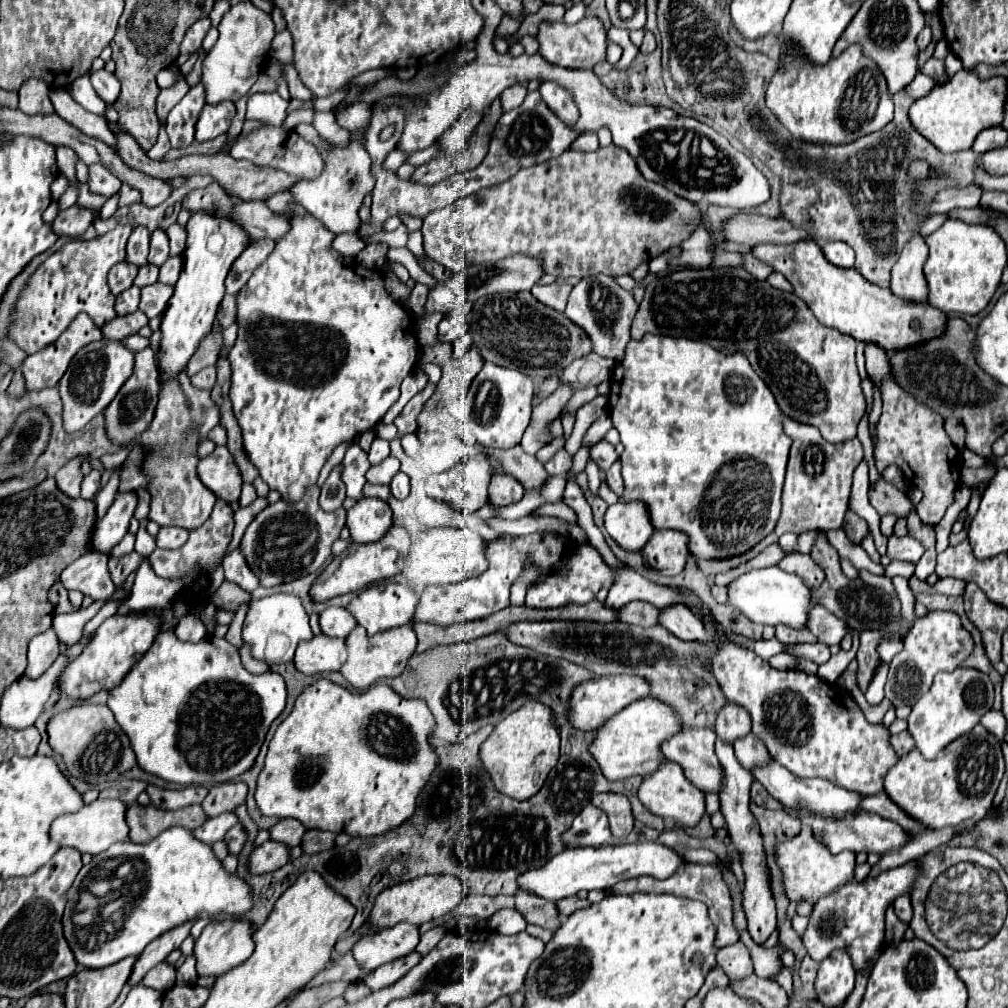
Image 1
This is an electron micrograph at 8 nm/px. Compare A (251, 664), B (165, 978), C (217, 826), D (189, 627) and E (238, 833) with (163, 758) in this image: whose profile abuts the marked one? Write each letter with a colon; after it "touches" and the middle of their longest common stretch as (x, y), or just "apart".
A: touches (245, 668)
B: apart
C: apart
D: touches (188, 641)
E: apart

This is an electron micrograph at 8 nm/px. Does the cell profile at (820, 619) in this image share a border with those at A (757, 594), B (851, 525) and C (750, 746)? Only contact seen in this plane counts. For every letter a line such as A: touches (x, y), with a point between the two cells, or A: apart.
A: touches (809, 615)
B: apart
C: apart

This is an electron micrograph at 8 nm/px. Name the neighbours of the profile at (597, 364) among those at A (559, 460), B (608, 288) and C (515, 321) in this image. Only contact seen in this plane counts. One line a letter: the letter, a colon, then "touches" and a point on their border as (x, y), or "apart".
A: apart
B: touches (604, 356)
C: touches (574, 360)

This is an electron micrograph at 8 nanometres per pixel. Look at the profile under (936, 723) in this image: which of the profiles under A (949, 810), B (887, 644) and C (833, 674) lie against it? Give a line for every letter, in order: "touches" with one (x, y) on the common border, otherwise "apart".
A: touches (942, 748)
B: apart
C: apart

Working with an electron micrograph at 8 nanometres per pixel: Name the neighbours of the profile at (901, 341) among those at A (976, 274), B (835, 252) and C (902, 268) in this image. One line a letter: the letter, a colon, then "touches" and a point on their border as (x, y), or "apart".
A: touches (938, 308)
B: touches (830, 262)
C: touches (904, 298)

